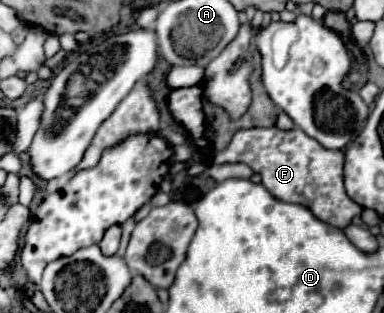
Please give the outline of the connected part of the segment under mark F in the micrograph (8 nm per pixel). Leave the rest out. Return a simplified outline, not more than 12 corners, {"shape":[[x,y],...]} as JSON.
{"shape":[[294,127],[240,129],[212,165],[246,163],[280,201],[361,225],[344,151]]}

